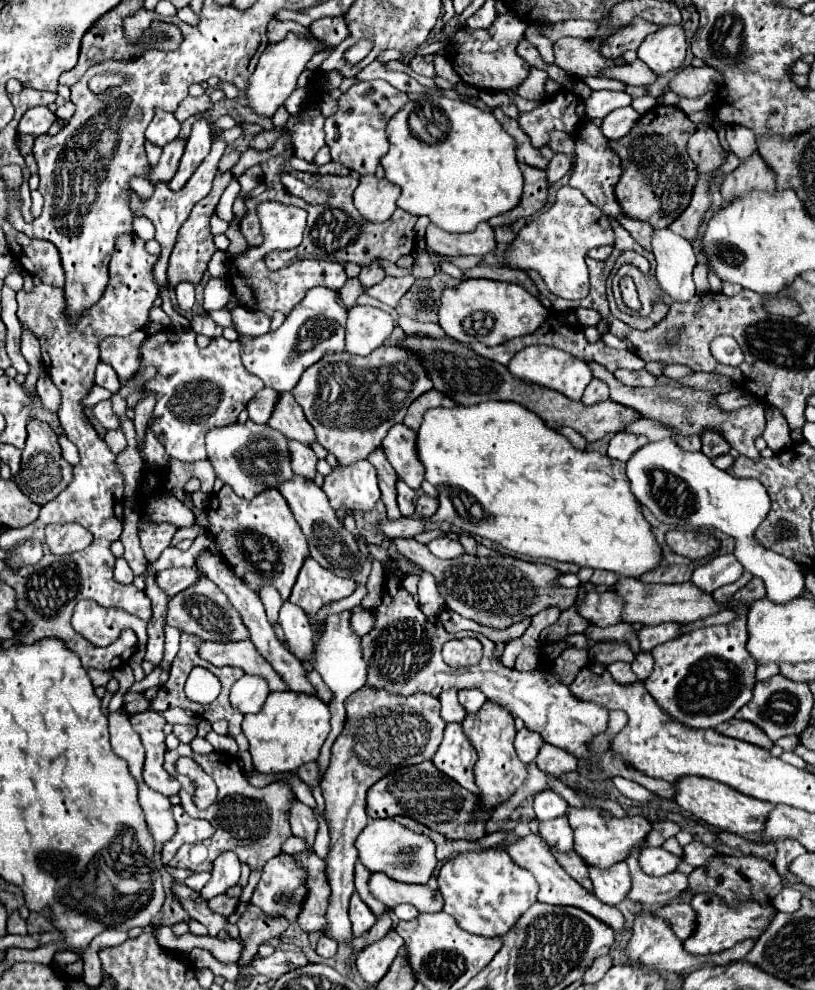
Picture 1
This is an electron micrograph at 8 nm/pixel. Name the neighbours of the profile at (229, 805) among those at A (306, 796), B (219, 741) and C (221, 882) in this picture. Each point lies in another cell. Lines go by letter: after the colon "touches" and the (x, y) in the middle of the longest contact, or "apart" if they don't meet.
A: touches (292, 787)
B: touches (224, 753)
C: touches (222, 853)

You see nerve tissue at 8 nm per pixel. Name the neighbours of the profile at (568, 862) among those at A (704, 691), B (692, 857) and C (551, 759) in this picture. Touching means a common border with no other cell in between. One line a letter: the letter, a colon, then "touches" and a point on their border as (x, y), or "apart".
A: apart
B: apart
C: apart

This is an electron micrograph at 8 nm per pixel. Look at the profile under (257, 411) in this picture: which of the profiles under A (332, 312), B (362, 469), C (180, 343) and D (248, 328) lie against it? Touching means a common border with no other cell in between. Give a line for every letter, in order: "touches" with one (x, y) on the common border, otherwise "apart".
A: touches (272, 388)
B: apart
C: touches (254, 395)
D: apart

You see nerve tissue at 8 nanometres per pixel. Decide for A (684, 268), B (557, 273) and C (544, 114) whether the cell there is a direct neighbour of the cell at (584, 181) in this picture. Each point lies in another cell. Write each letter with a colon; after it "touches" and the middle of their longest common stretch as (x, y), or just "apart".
A: touches (650, 239)
B: touches (589, 201)
C: touches (579, 128)

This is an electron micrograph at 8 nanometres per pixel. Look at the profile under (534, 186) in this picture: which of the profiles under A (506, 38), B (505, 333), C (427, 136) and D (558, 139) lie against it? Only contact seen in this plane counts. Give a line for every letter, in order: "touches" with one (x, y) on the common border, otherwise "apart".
A: apart
B: apart
C: touches (520, 197)
D: apart

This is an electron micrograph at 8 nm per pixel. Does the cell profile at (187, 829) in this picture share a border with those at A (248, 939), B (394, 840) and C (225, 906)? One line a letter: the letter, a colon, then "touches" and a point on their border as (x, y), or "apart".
A: apart
B: apart
C: apart

